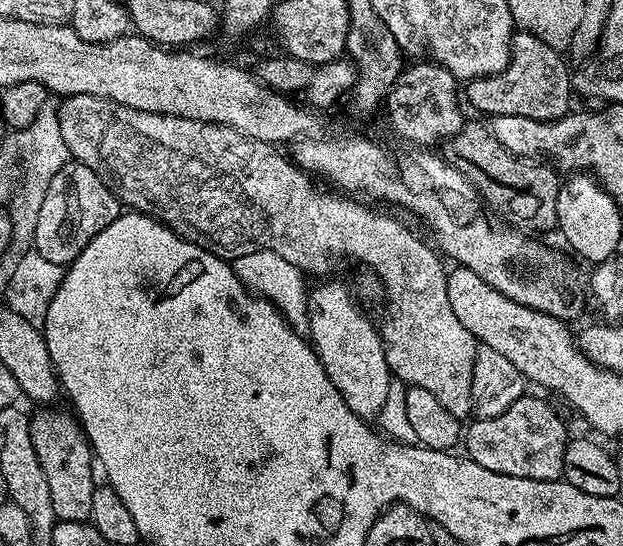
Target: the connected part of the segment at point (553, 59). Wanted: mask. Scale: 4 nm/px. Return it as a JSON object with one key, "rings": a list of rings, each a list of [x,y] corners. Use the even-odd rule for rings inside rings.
{"rings":[[[523,31],[515,32],[508,65],[490,77],[467,80],[464,85],[465,104],[470,104],[472,108],[479,109],[490,117],[524,115],[524,119],[559,121],[572,109],[572,69],[570,73],[569,67],[566,66],[567,58],[562,56],[559,50],[553,49],[536,35]]]}

